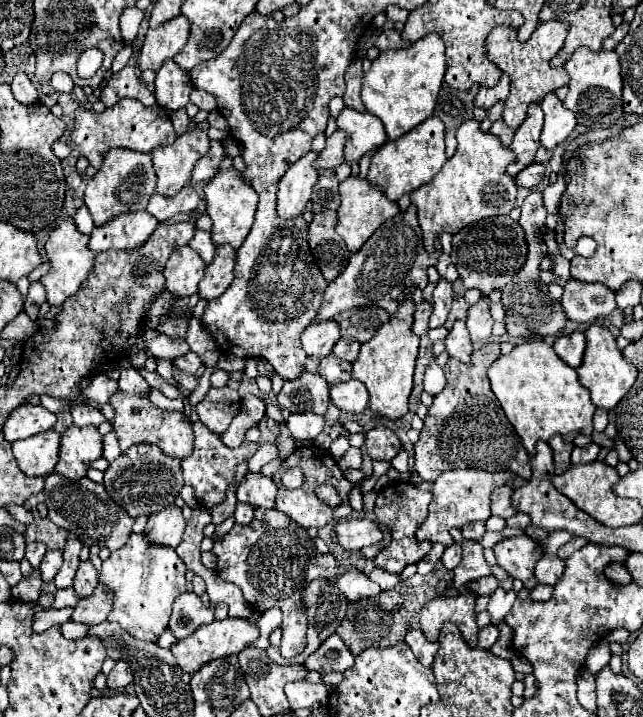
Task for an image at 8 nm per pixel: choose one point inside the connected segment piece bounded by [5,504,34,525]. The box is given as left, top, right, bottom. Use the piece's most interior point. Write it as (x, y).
(24, 516)

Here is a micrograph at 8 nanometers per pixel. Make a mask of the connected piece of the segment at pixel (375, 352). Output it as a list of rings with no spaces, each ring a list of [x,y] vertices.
[[[405,300],[391,320],[383,324],[369,342],[361,344],[359,358],[353,362],[353,378],[365,384],[369,392],[369,408],[389,420],[397,420],[407,414],[407,402],[413,388],[413,370],[419,350],[419,338],[411,332],[413,308],[413,300]]]

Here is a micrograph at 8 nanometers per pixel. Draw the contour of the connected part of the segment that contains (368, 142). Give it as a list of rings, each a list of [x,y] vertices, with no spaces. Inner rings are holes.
[[[345,108],[337,118],[337,128],[347,132],[347,146],[345,146],[345,162],[357,164],[367,152],[381,148],[387,142],[385,128],[381,120],[373,118],[369,112],[357,112]]]

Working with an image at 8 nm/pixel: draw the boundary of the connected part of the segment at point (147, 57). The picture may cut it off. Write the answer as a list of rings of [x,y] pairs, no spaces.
[[[177,16],[155,30],[149,28],[139,54],[139,68],[141,70],[149,68],[157,72],[165,60],[173,58],[177,52],[183,50],[187,38],[189,38],[189,22],[185,16]]]

